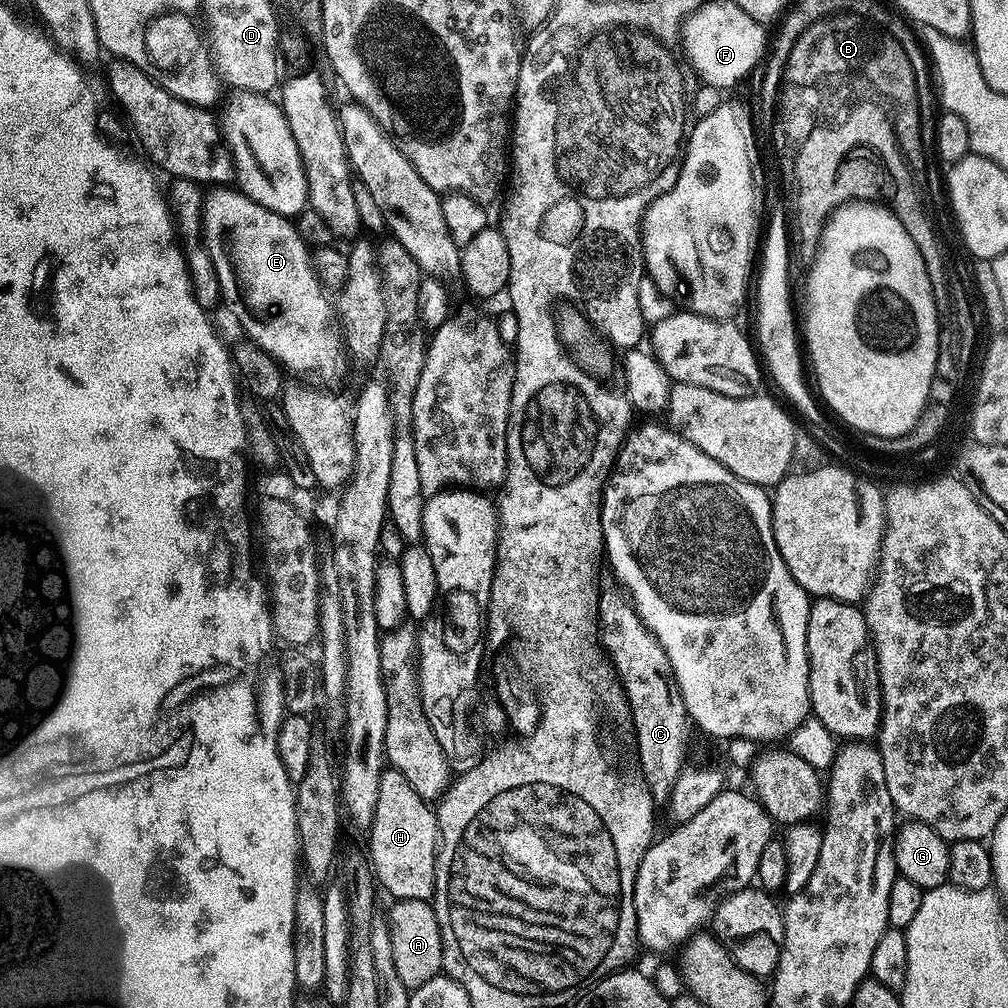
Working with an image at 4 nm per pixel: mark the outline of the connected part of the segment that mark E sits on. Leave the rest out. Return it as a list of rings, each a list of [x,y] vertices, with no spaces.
[[[216,186],[207,193],[204,201],[204,244],[210,250],[218,274],[223,303],[228,303],[241,330],[256,343],[253,345],[272,356],[282,369],[297,372],[300,375],[297,377],[313,385],[335,389],[332,387],[348,372],[350,356],[341,325],[334,315],[333,301],[332,304],[328,301],[329,293],[312,265],[312,252],[300,236],[297,225],[287,216],[279,216],[266,210],[266,206],[258,206],[258,202],[235,187]]]

